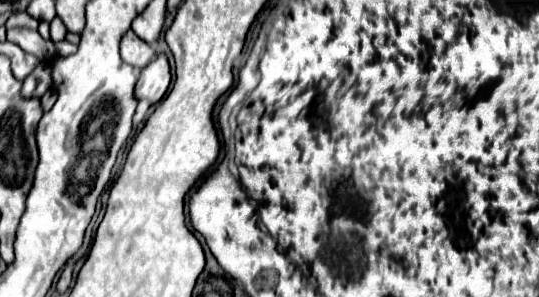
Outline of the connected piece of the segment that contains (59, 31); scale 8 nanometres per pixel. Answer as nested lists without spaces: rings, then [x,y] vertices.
[[[55,16],[55,18],[51,20],[51,40],[53,40],[53,42],[65,40],[65,34],[67,34],[65,24],[59,20],[59,16]]]

